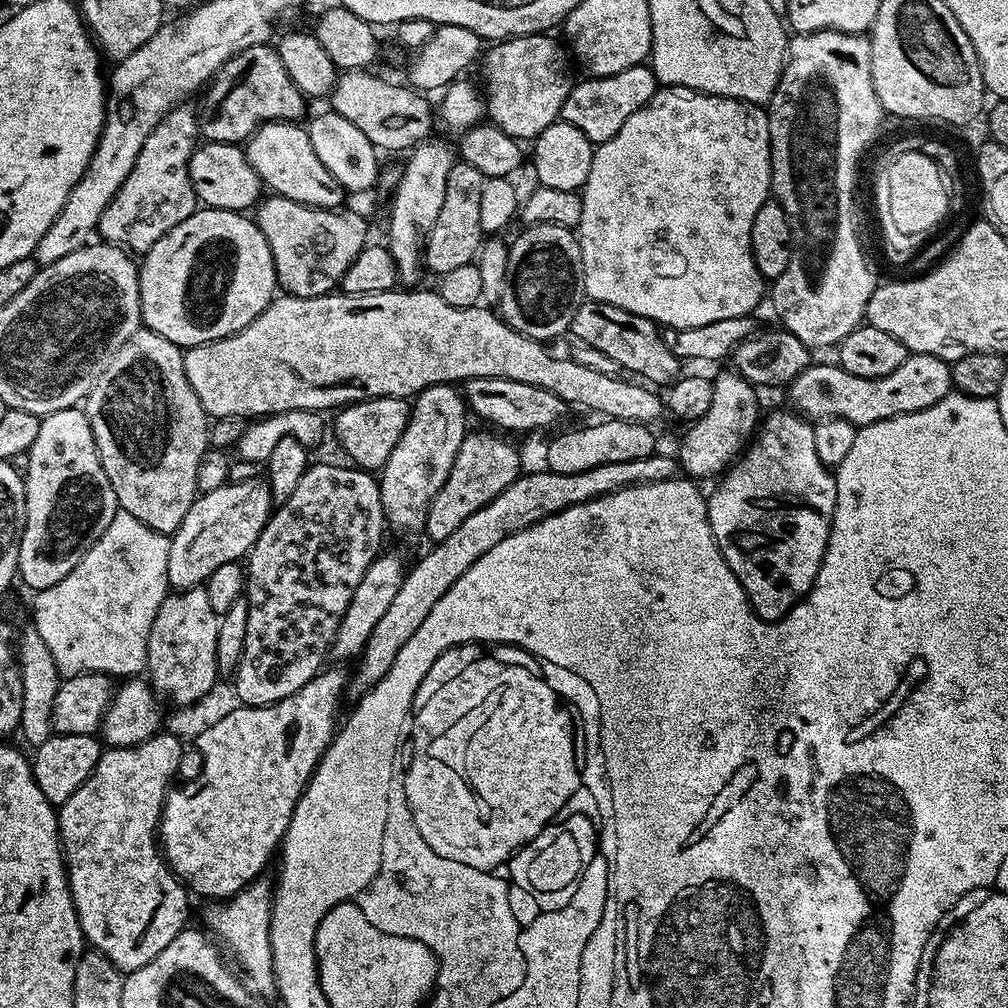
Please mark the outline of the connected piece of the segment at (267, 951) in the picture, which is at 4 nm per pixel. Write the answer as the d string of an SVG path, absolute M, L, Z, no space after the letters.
M261 878L253 884L247 884L238 895L231 896L226 902L209 903L208 913L204 916L205 922L208 923L207 931L225 949L228 947L236 955L241 968L239 971L248 987L264 998L276 992L276 975L270 946L270 918L272 917L274 888L266 881L267 879Z

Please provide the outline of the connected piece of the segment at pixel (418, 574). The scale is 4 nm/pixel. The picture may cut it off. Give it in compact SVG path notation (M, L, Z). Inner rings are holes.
M653 454L644 458L635 458L634 461L606 462L605 465L594 466L593 469L582 473L558 474L549 470L541 471L529 472L528 470L519 475L489 504L470 514L454 534L440 543L433 543L429 547L429 552L413 568L411 565L405 571L402 586L398 586L398 595L390 602L386 614L382 614L378 626L374 626L366 646L355 661L356 673L354 671L351 673L346 689L349 701L359 700L371 688L378 686L382 678L386 678L390 666L394 666L394 658L398 658L398 650L402 650L402 646L406 646L406 641L414 634L414 630L418 630L418 626L426 622L426 614L434 610L438 598L442 598L442 594L446 594L446 590L450 590L450 586L454 586L454 582L458 582L458 578L462 578L462 574L466 574L466 570L470 570L470 566L474 566L474 562L478 562L482 554L494 550L498 542L570 506L588 502L635 484L653 484L673 479L677 475L678 464L673 457L671 460L668 456Z

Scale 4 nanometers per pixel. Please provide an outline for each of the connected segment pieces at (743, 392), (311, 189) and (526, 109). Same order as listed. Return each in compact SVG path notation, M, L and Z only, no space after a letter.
M729 370L722 373L712 380L712 386L713 398L709 410L689 427L692 429L685 434L684 441L680 444L678 464L683 475L688 478L719 477L745 451L762 416L760 404L756 401L757 389L739 372Z
M266 122L261 128L257 128L253 136L248 137L246 141L246 155L252 169L260 175L261 181L265 185L272 187L271 191L278 196L285 196L294 202L308 204L312 208L331 208L339 209L340 204L346 197L346 189L322 166L318 154L314 154L314 146L310 146L307 127L301 126L296 122Z
M548 34L513 36L493 43L489 47L492 49L489 52L487 49L482 56L487 119L521 142L535 141L546 126L561 119L560 111L574 83L574 68L565 45L550 37Z

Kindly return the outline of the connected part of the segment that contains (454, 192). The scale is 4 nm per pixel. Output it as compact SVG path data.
M456 162L452 165L449 176L446 178L446 194L442 210L439 211L438 218L434 221L432 228L427 229L424 241L423 263L429 273L432 271L436 274L443 274L457 269L458 266L471 264L477 259L482 243L482 231L479 223L481 221L481 195L485 179L481 172L474 170L474 166L463 162Z

